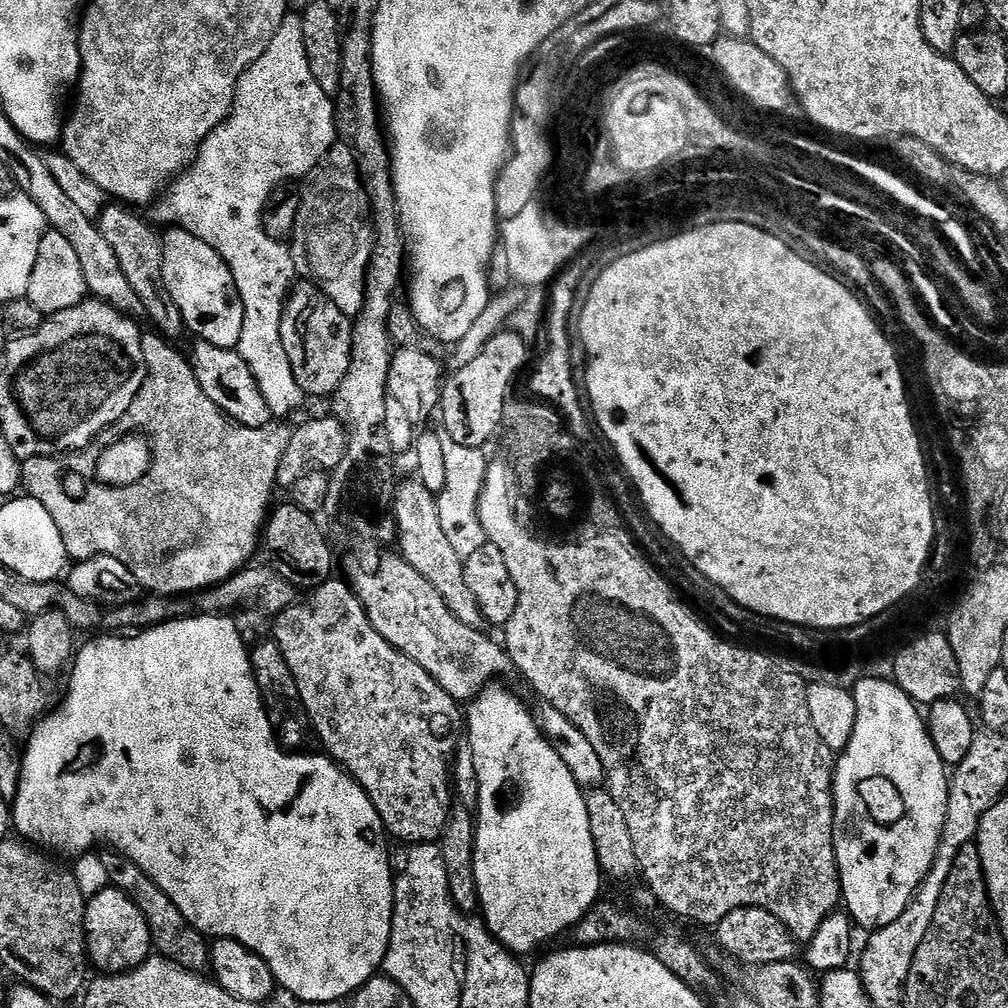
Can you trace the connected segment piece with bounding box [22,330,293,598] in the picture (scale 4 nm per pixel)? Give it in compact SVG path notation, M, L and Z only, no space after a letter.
M148 330L143 333L144 381L134 402L130 402L130 410L126 410L126 414L122 414L122 418L114 426L115 431L120 431L117 433L143 434L146 437L147 443L150 445L150 463L148 472L141 480L134 482L134 486L109 488L107 484L102 484L96 479L90 471L90 464L80 460L76 465L72 465L73 457L65 454L59 458L39 456L23 461L22 488L27 495L42 502L42 506L46 506L46 511L50 513L50 518L54 518L54 526L58 526L58 534L62 534L62 546L66 546L66 557L69 561L93 560L95 556L118 558L118 562L122 562L122 566L126 566L126 570L130 570L130 574L134 574L134 578L140 583L141 589L145 593L176 598L184 594L180 592L199 594L207 589L215 588L216 585L241 571L251 561L248 559L255 554L256 548L258 552L258 545L261 543L262 533L266 527L266 517L269 515L270 505L273 503L272 491L278 488L278 470L282 462L282 454L286 454L286 446L290 442L293 429L287 428L284 425L287 423L284 422L273 422L264 428L251 428L242 426L236 420L231 420L218 406L214 406L214 402L210 402L210 398L206 398L206 394L202 394L202 386L198 386L198 378L194 374L189 357L185 353L183 356L172 344L175 343L169 342L155 331Z

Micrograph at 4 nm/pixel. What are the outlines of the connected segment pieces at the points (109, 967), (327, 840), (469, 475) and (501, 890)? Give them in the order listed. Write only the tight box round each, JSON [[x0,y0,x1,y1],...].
[[84,886,153,974],[11,614,396,1006],[436,432,490,561],[466,687,602,958]]

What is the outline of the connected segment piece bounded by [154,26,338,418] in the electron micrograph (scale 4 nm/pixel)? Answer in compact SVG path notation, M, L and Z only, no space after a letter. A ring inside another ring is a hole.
M299 26L282 27L262 58L258 58L258 62L254 62L242 74L236 87L232 113L227 120L204 139L191 168L175 177L154 204L157 225L185 228L190 234L202 238L202 242L214 246L214 250L218 250L226 262L244 307L244 325L238 351L256 375L258 390L262 390L262 398L266 398L266 406L270 406L276 418L288 418L284 416L298 411L306 403L306 397L290 370L288 355L280 337L284 303L288 300L288 293L292 291L298 273L292 261L291 247L279 240L272 240L266 234L264 207L277 188L307 176L336 143L338 133L334 100L318 86L310 70L302 30Z

